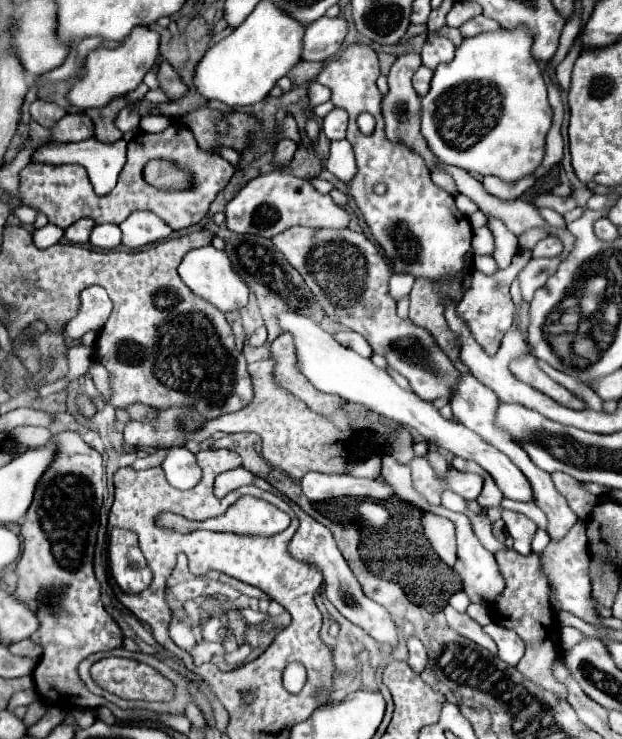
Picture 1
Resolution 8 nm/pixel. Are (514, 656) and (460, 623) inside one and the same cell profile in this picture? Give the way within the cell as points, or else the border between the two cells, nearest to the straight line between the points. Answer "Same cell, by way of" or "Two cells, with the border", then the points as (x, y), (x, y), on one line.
Two cells, with the border (482, 627), (483, 632), (485, 632), (485, 634), (488, 634), (495, 641), (495, 644), (497, 645), (496, 655)

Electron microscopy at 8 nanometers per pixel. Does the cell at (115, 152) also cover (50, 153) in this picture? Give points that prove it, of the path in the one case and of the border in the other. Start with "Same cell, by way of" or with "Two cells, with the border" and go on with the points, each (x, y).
Same cell, by way of (82, 154)

